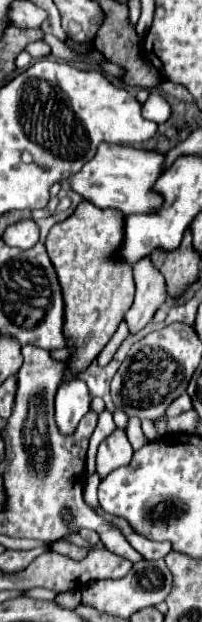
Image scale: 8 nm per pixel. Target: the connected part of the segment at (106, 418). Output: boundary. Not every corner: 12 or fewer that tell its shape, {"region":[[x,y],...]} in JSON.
{"region":[[108,409],[100,413],[98,427],[89,441],[87,474],[96,471],[95,459],[100,441],[116,425]]}

